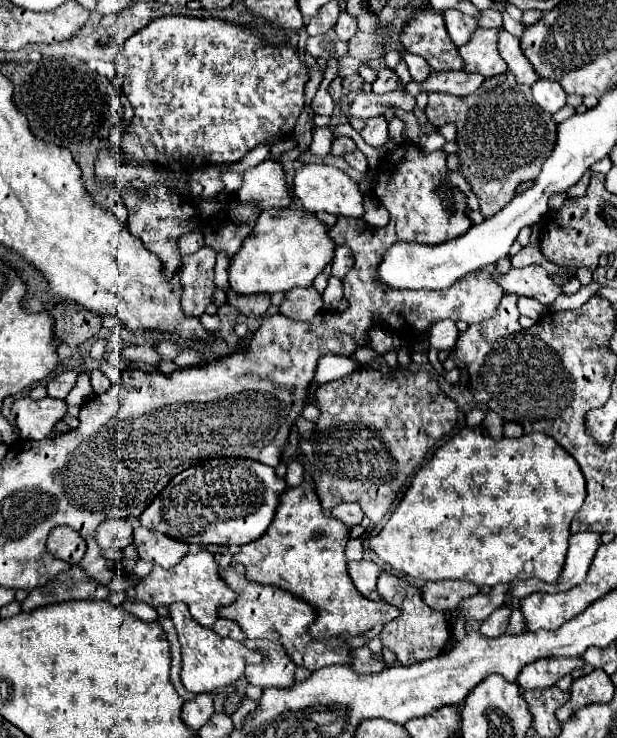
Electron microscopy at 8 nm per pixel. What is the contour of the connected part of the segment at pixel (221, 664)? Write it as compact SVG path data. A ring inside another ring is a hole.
M175 602L169 606L169 618L173 620L181 642L181 656L183 656L181 680L183 680L183 686L193 694L215 692L217 688L225 688L243 674L247 662L259 664L263 660L261 652L249 650L241 642L235 642L231 638L221 638L211 628L197 624L189 614L187 604L183 602Z

